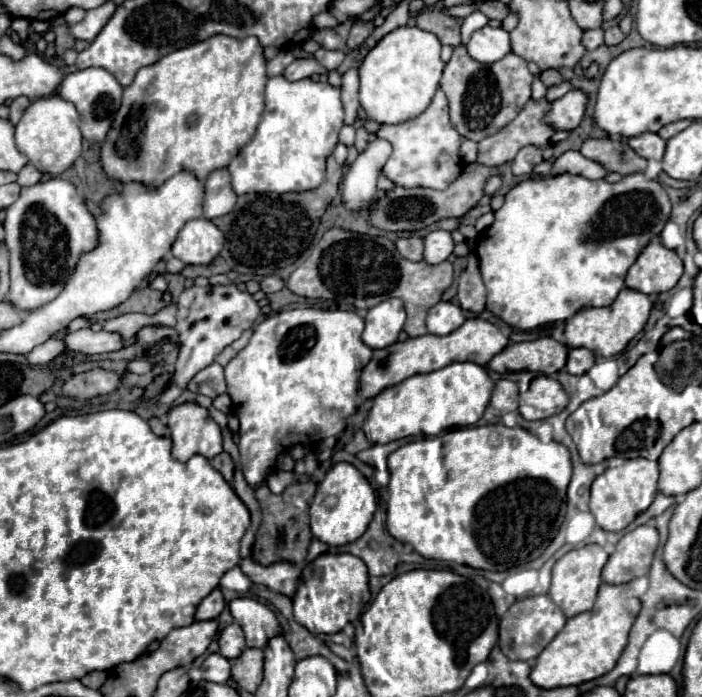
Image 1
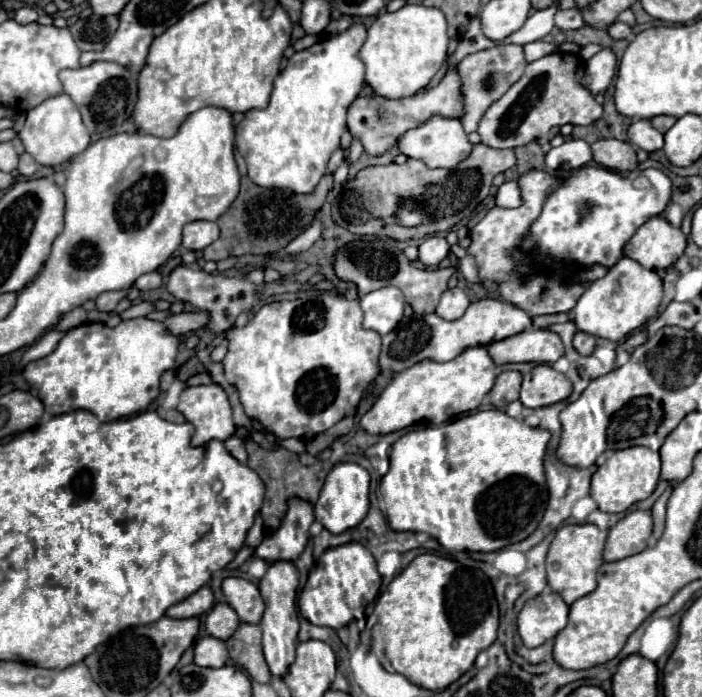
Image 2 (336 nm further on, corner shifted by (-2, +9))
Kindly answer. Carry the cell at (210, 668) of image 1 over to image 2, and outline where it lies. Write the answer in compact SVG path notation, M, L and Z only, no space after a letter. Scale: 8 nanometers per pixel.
M204 636L194 646L194 664L206 666L206 668L222 668L228 660L228 648L222 640L216 640L214 636Z

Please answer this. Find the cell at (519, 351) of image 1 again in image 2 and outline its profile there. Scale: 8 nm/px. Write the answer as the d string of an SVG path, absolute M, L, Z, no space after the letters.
M528 328L516 336L488 344L488 352L496 364L534 362L552 364L564 354L564 344L558 334L548 328Z

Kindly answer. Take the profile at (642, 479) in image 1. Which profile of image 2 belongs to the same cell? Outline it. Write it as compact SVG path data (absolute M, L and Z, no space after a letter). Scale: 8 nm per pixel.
M632 446L626 450L616 450L612 458L608 458L592 476L590 496L596 500L602 512L626 512L640 500L646 500L660 478L661 459L658 452L652 452L644 446Z

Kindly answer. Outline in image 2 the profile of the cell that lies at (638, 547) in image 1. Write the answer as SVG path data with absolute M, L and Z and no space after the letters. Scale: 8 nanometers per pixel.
M634 510L626 514L614 528L610 528L604 560L616 562L646 550L646 540L652 534L652 516L644 510Z

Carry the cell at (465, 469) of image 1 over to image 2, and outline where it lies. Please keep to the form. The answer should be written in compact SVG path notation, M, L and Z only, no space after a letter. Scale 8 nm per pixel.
M486 410L486 412L474 412L468 416L462 416L446 426L438 426L438 428L424 428L424 430L412 430L408 434L404 434L390 452L390 470L388 474L382 478L380 482L380 510L384 512L384 517L388 526L396 532L428 532L432 538L436 538L440 542L440 546L448 552L454 550L466 550L466 552L494 552L500 548L506 548L510 544L516 544L520 540L526 540L540 524L542 520L542 512L546 506L546 476L544 476L544 452L546 452L546 444L550 440L550 432L542 430L542 428L530 428L528 424L524 424L524 420L520 418L510 418L506 412L502 410Z

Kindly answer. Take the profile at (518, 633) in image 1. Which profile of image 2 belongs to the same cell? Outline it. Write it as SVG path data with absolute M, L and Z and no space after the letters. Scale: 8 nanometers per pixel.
M556 592L530 598L518 614L516 626L526 648L538 648L554 638L568 622L568 604Z

